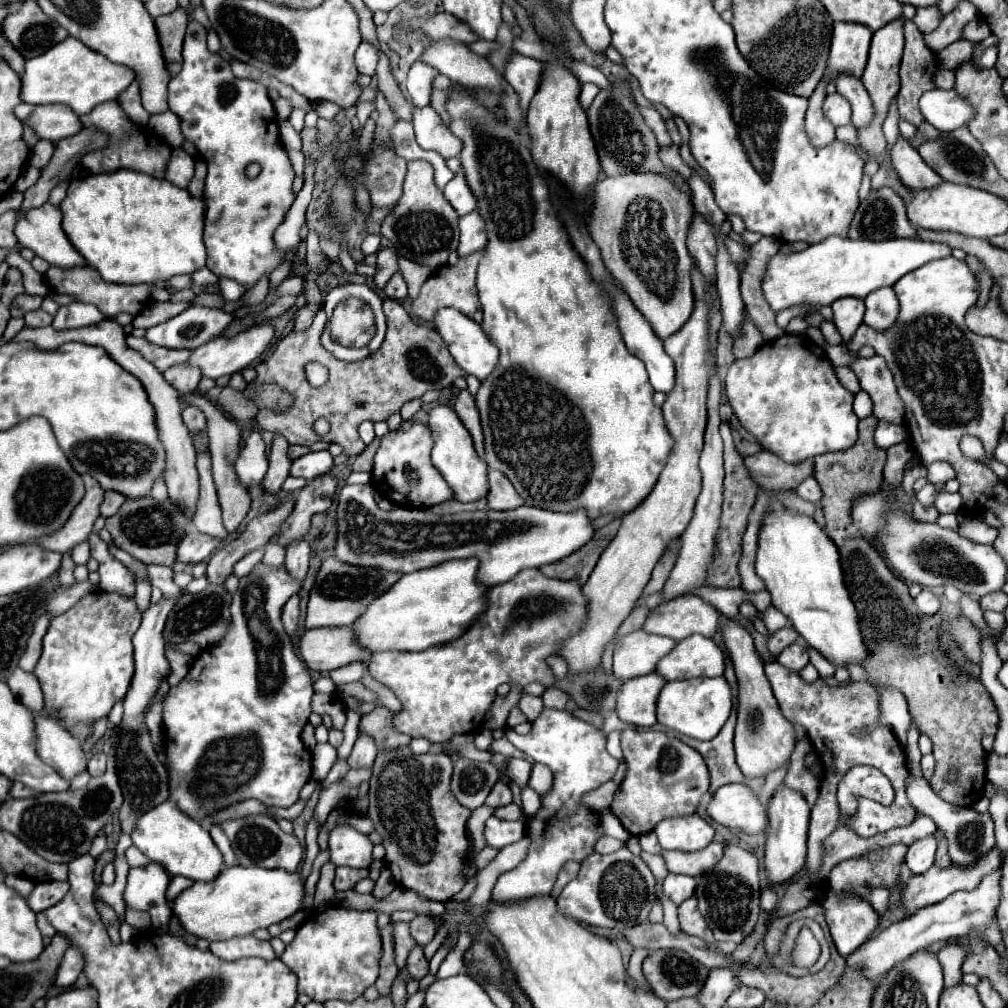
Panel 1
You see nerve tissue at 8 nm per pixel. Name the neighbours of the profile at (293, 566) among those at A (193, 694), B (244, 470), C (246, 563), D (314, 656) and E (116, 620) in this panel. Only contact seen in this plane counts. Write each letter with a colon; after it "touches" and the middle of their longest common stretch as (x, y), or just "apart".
A: touches (291, 573)
B: apart
C: apart
D: apart
E: apart

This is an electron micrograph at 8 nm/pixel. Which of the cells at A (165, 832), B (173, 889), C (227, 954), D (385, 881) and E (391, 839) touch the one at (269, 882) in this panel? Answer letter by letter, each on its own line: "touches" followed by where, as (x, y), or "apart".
A: touches (210, 880)
B: touches (181, 891)
C: touches (231, 938)
D: apart
E: apart

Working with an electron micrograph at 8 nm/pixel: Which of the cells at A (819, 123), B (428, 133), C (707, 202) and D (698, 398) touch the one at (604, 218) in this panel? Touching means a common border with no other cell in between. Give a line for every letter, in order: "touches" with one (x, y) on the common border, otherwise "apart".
A: apart
B: apart
C: touches (690, 196)
D: touches (684, 324)

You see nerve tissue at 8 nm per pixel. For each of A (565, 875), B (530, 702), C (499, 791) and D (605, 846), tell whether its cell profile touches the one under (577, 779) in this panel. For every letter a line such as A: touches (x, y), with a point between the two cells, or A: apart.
A: touches (558, 872)
B: touches (538, 714)
C: apart
D: touches (595, 843)

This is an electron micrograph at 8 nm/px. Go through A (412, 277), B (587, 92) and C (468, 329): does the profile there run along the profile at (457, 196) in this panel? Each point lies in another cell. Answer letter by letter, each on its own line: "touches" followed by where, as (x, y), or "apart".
A: apart
B: apart
C: apart

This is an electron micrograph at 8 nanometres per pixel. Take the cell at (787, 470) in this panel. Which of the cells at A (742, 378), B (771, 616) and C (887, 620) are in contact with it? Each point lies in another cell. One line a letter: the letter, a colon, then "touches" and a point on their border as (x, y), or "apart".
A: touches (785, 460)
B: apart
C: touches (813, 466)

